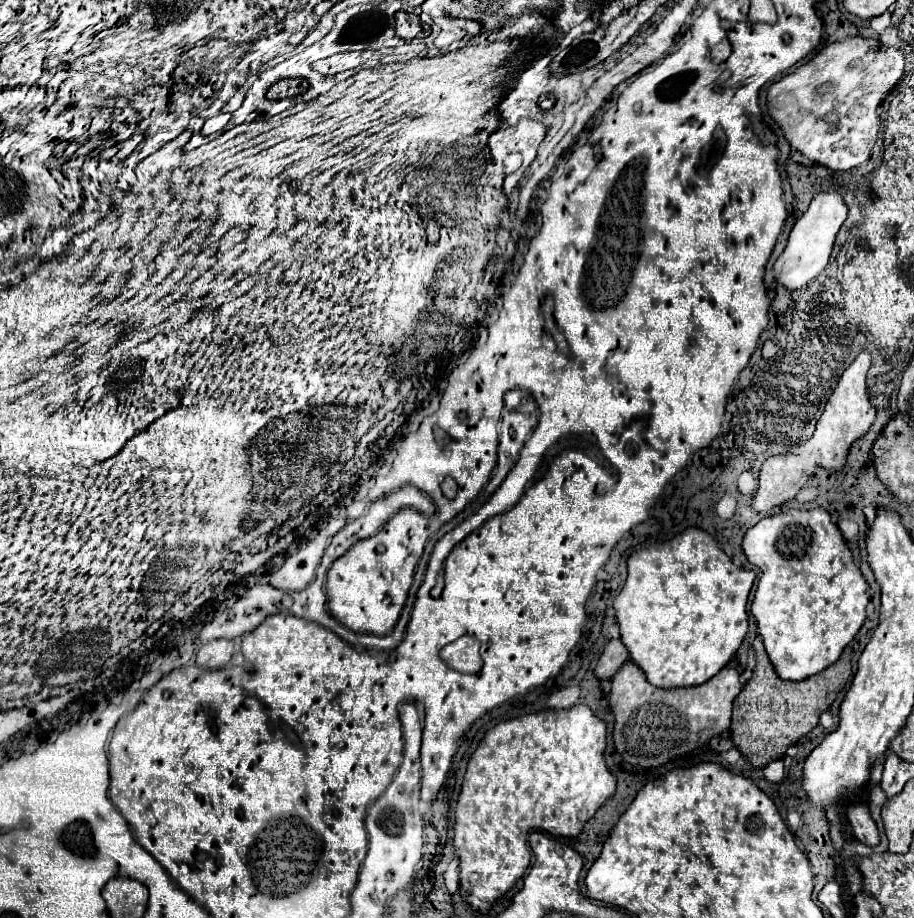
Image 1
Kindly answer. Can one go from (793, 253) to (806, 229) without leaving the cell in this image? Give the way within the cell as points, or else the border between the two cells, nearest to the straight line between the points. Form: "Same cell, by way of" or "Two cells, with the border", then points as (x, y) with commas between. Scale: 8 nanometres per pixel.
Same cell, by way of (801, 241)

